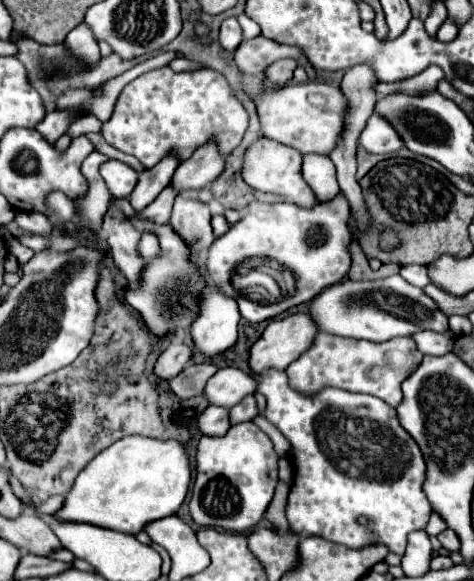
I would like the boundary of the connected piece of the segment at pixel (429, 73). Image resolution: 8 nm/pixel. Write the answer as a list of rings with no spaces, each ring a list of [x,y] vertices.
[[[429,66],[421,74],[417,74],[413,78],[407,78],[407,80],[401,80],[401,82],[393,82],[393,84],[379,82],[377,94],[379,96],[387,96],[387,94],[395,94],[395,92],[429,94],[431,90],[437,90],[437,84],[439,84],[441,78],[443,78],[443,70],[439,66]]]

